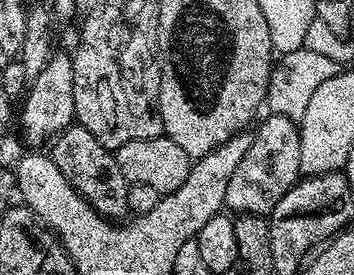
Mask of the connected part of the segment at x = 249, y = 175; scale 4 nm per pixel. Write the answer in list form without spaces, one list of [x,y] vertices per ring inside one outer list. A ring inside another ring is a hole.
[[[271,113],[263,122],[258,122],[259,129],[254,130],[255,138],[245,151],[237,171],[229,179],[229,187],[225,187],[225,205],[232,214],[262,217],[269,215],[277,203],[281,203],[281,195],[289,191],[300,180],[301,174],[301,139],[299,126],[285,115]]]

